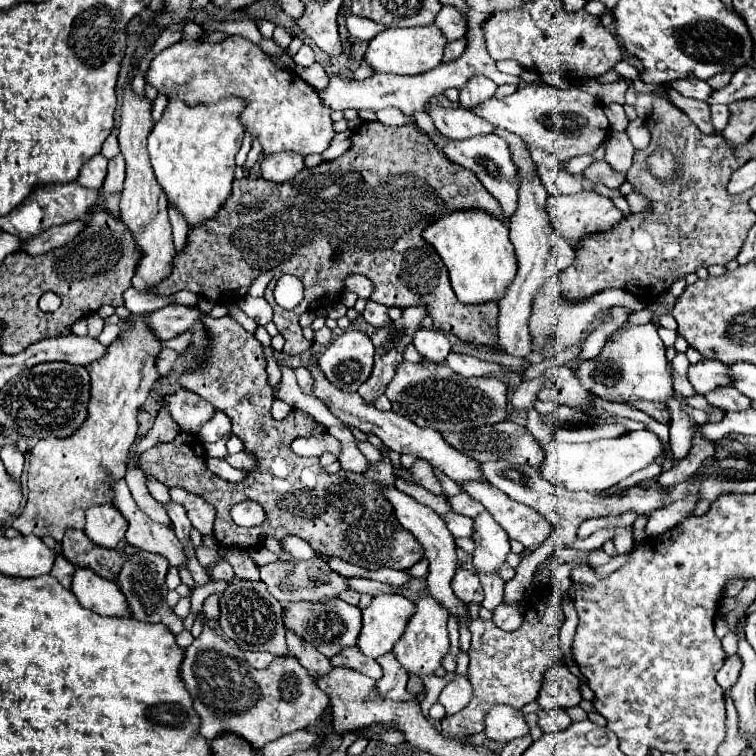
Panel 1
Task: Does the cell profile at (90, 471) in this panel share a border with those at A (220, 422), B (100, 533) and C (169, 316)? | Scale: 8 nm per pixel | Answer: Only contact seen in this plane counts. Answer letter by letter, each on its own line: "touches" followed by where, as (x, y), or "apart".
A: apart
B: touches (91, 506)
C: touches (152, 328)

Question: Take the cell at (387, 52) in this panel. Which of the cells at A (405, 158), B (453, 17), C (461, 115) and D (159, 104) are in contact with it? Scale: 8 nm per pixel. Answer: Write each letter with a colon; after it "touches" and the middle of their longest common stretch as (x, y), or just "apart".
A: apart
B: touches (441, 32)
C: apart
D: apart

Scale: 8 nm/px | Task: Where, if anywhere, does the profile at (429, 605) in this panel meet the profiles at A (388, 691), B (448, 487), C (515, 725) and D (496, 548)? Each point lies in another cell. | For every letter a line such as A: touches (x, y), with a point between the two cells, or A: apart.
A: touches (399, 663)
B: apart
C: apart
D: apart

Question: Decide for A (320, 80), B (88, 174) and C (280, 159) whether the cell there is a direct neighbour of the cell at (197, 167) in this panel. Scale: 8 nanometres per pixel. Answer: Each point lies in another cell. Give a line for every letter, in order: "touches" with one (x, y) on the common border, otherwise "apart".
A: apart
B: apart
C: apart

